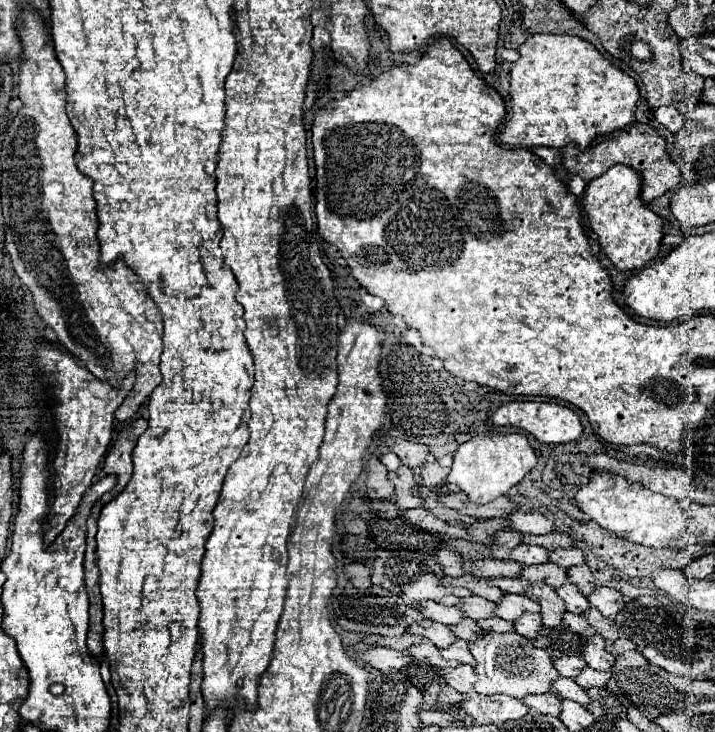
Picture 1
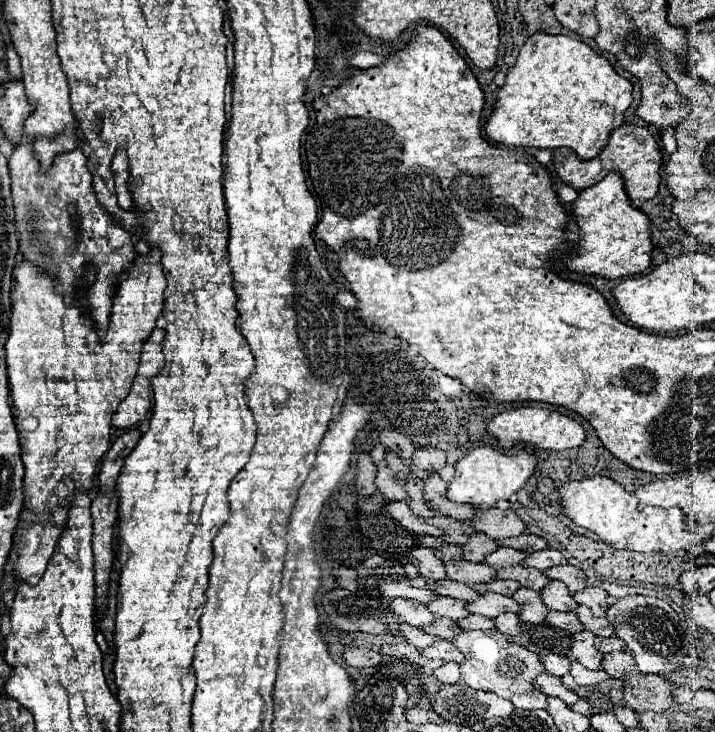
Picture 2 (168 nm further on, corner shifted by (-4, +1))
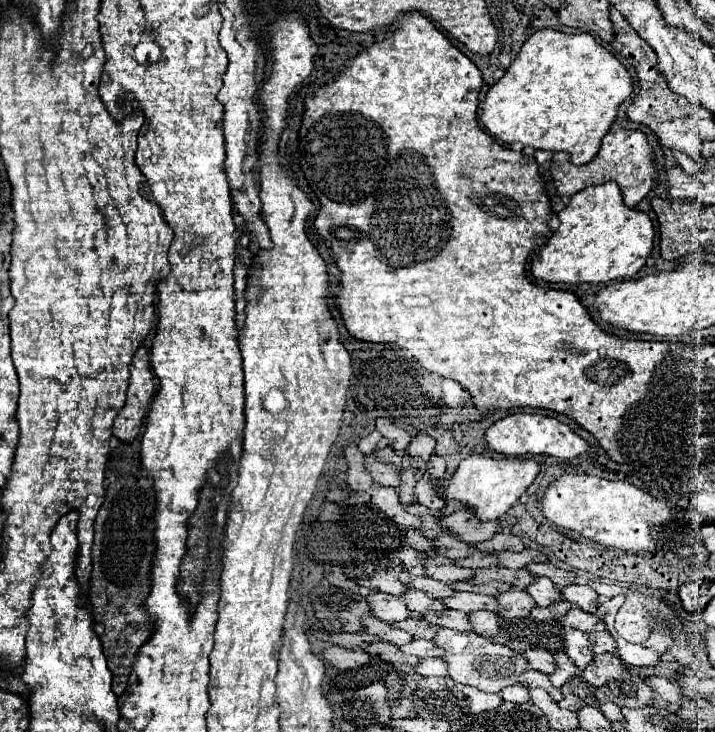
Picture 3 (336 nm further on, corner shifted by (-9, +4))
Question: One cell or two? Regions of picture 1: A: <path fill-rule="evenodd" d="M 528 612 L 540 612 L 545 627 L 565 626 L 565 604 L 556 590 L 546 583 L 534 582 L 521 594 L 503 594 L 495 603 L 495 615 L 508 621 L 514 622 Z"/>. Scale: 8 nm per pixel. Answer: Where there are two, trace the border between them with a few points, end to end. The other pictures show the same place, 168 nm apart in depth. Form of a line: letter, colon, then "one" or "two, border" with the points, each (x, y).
A: two, border (520, 594), (531, 598), (538, 605), (539, 611)

